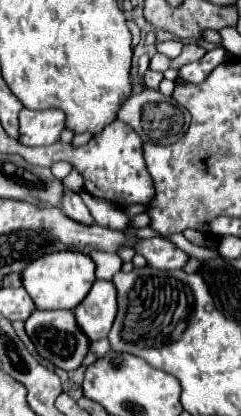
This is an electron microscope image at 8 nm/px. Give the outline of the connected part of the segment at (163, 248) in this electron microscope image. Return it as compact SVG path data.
M166 238L140 240L134 250L148 260L148 266L158 270L184 270L184 266L190 260L190 256L184 250L180 250Z

